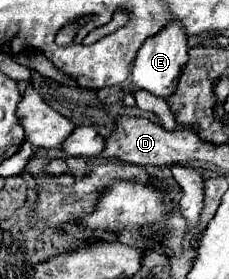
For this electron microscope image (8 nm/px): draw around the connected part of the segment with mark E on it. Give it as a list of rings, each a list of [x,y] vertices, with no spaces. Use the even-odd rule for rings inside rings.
[[[169,21],[169,25],[165,25],[165,29],[161,33],[153,35],[151,39],[147,39],[143,43],[143,47],[135,59],[135,65],[133,65],[133,73],[131,73],[133,85],[137,89],[145,89],[157,97],[167,99],[177,89],[177,79],[189,59],[187,51],[189,51],[189,47],[187,47],[187,35],[185,35],[183,23]]]

